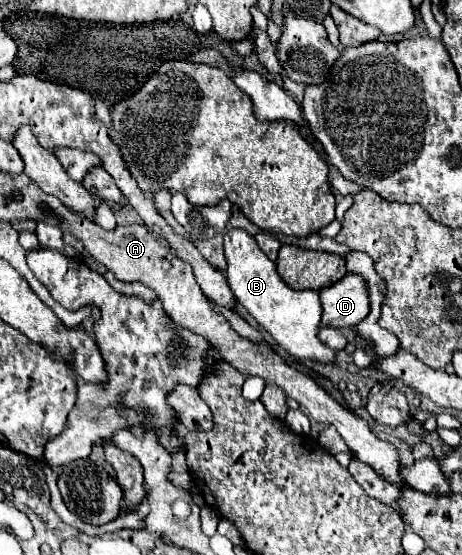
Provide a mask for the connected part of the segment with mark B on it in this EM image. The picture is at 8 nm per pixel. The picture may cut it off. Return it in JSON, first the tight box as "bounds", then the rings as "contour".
{"bounds":[225,229,335,363],"contour":[[[231,229],[225,233],[225,259],[227,259],[227,281],[235,299],[249,311],[249,315],[297,359],[315,359],[319,363],[333,363],[335,351],[317,339],[321,323],[321,301],[319,293],[305,289],[291,289],[277,273],[275,263],[259,249],[255,239],[245,229]]]}

